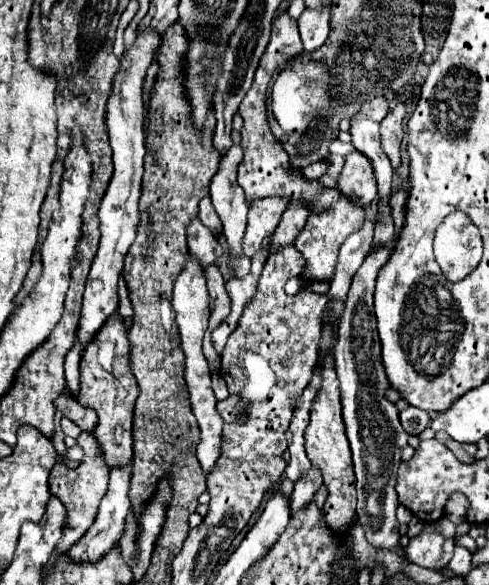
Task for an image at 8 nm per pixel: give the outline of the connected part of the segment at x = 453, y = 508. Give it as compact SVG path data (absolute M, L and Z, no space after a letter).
M454 495L450 497L450 503L446 505L446 517L450 517L454 523L462 523L466 517L466 509L468 509L468 501L464 495Z

